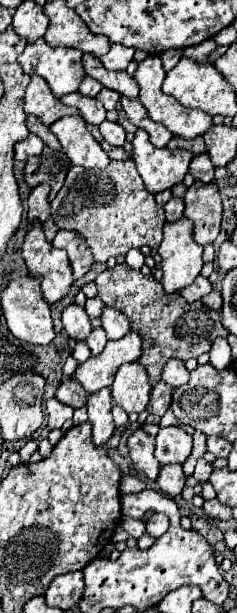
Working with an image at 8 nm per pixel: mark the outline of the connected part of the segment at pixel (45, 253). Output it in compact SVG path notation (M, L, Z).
M34 221L32 229L26 233L22 257L30 275L40 275L42 293L48 303L56 303L70 291L74 277L66 251L60 251L46 241L40 221Z

